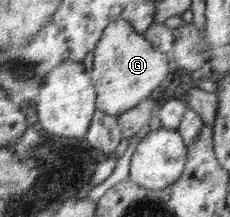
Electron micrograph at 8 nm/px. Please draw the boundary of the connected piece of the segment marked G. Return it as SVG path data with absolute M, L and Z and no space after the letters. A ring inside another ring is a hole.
M125 18L112 21L101 35L94 49L94 61L91 80L95 86L96 110L109 115L121 115L123 112L147 100L165 79L179 78L189 81L187 72L174 63L170 53L155 49L153 43L133 30L133 24Z

